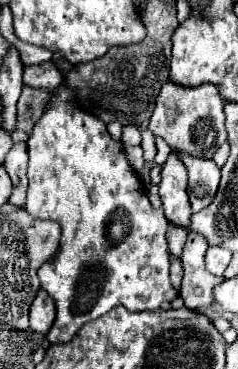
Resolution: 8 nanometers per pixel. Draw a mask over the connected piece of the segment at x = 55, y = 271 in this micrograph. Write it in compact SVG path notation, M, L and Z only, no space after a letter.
M64 84L58 88L52 104L34 126L28 140L28 154L30 186L24 208L30 214L40 216L42 220L58 222L62 228L60 248L56 256L46 261L38 270L42 288L56 302L56 320L46 334L46 340L50 344L68 342L82 324L100 318L114 306L124 306L130 312L158 310L162 302L170 302L178 296L168 278L168 222L164 214L160 210L154 210L148 196L142 194L144 186L128 164L124 146L108 134L102 120L80 110L74 104L70 88L64 88Z

